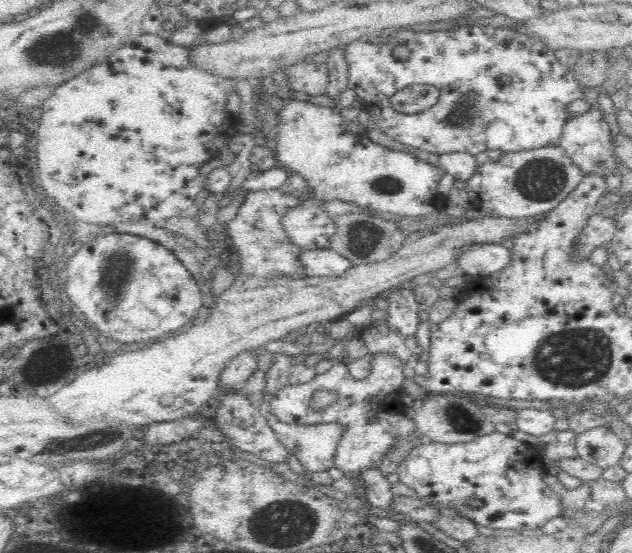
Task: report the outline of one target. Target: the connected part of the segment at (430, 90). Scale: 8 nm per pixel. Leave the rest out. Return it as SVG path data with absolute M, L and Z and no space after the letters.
M412 84L398 90L390 98L391 106L400 113L415 114L432 108L439 99L440 90L431 84Z

